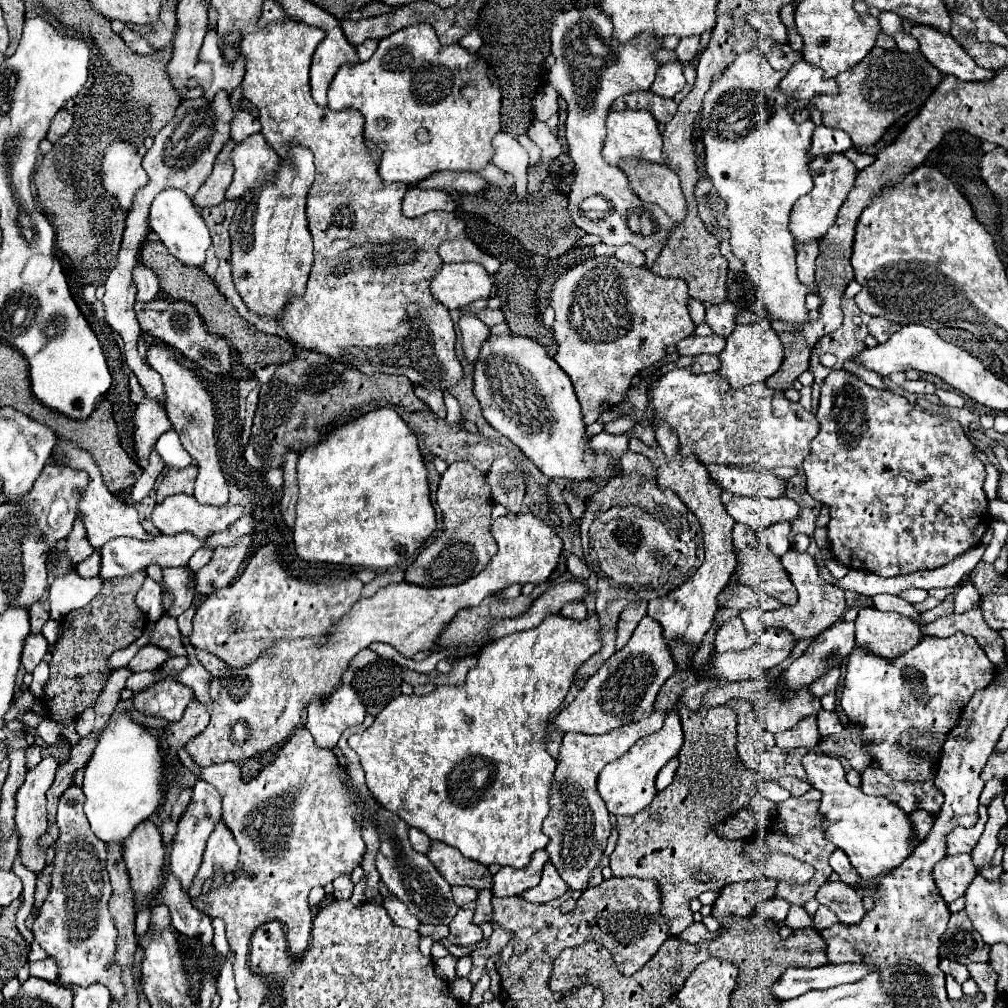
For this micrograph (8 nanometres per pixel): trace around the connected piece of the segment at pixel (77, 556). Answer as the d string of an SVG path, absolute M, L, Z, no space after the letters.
M80 519L74 521L74 527L70 531L70 535L66 537L66 557L72 561L72 563L80 563L84 561L90 553L92 553L92 545L86 541L86 529L82 525Z

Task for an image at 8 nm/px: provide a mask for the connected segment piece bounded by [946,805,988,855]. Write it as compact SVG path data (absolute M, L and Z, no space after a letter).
M983 805L978 807L979 819L978 823L974 827L956 827L952 829L948 835L946 835L946 853L948 855L958 855L958 853L972 853L974 845L978 843L980 835L982 835L982 829L985 827L985 823L988 820L987 808Z

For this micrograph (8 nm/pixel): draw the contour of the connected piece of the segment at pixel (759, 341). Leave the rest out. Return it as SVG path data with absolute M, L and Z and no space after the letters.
M760 319L752 325L736 325L734 333L726 339L726 349L720 353L718 375L726 379L728 385L734 389L752 385L752 383L760 383L780 369L782 357L784 357L782 343L768 319Z

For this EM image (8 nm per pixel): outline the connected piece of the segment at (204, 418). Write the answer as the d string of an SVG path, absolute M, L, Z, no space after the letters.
M166 345L150 347L146 361L154 371L160 373L162 383L164 383L164 391L166 391L164 407L166 407L168 419L172 421L174 431L180 435L182 447L192 455L192 459L198 465L194 497L204 505L224 505L228 501L228 485L226 485L220 461L216 457L216 451L218 451L216 449L216 435L214 435L216 415L214 415L212 395L210 395L210 389L204 381L204 377L200 377L196 371L192 371L184 363L180 363L176 359L174 351Z

